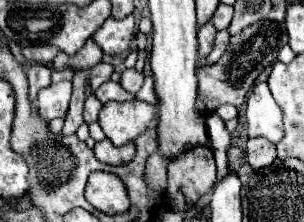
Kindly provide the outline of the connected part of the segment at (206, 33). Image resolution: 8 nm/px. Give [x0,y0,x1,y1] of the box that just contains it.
[198,22,216,58]

